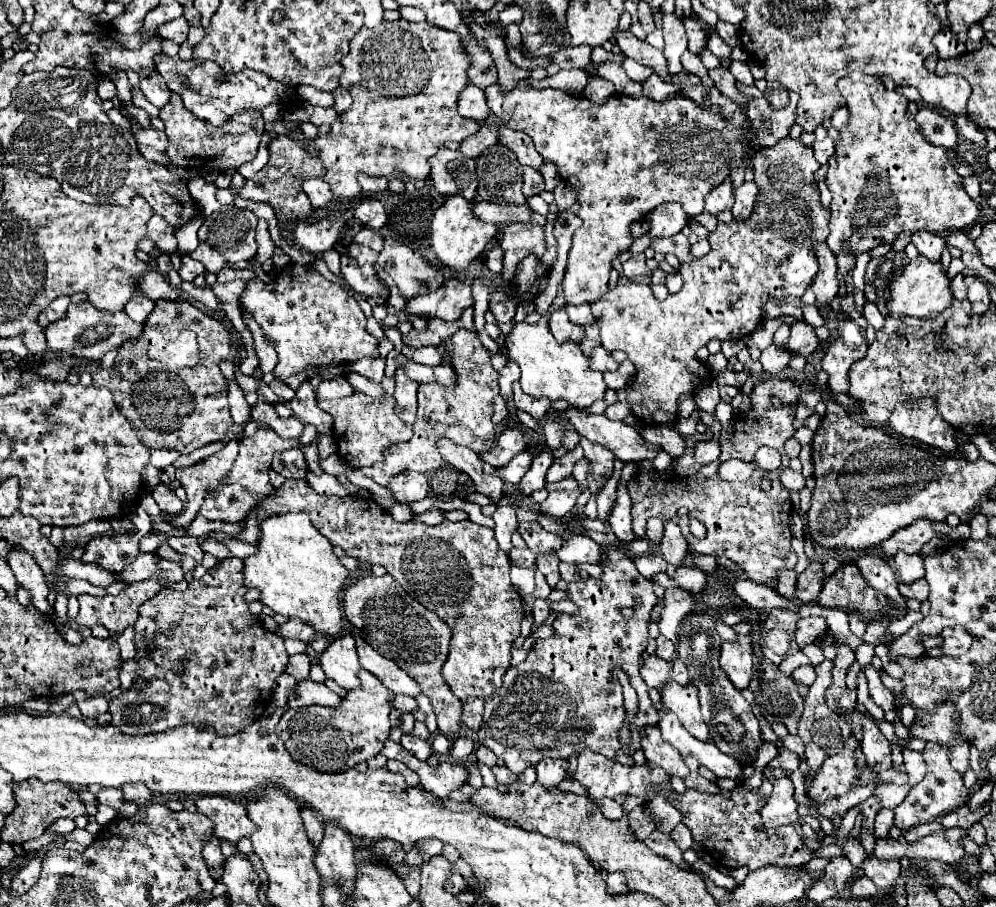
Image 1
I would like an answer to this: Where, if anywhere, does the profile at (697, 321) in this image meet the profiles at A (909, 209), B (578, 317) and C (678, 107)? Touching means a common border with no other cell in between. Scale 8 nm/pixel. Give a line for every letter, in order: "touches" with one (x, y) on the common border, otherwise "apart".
A: touches (828, 224)
B: touches (592, 313)
C: touches (600, 296)

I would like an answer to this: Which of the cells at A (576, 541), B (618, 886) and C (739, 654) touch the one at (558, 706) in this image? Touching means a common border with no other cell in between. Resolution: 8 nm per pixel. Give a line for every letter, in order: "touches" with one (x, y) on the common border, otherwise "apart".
A: touches (601, 554)
B: apart
C: apart

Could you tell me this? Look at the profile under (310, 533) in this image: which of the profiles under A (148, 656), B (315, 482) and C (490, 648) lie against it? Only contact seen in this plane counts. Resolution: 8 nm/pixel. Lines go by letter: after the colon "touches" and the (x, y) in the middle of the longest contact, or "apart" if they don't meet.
A: touches (242, 575)
B: apart
C: touches (311, 524)

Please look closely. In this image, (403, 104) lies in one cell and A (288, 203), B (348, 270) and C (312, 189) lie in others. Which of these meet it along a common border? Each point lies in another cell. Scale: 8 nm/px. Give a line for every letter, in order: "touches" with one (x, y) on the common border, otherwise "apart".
A: touches (323, 165)
B: apart
C: touches (328, 187)

